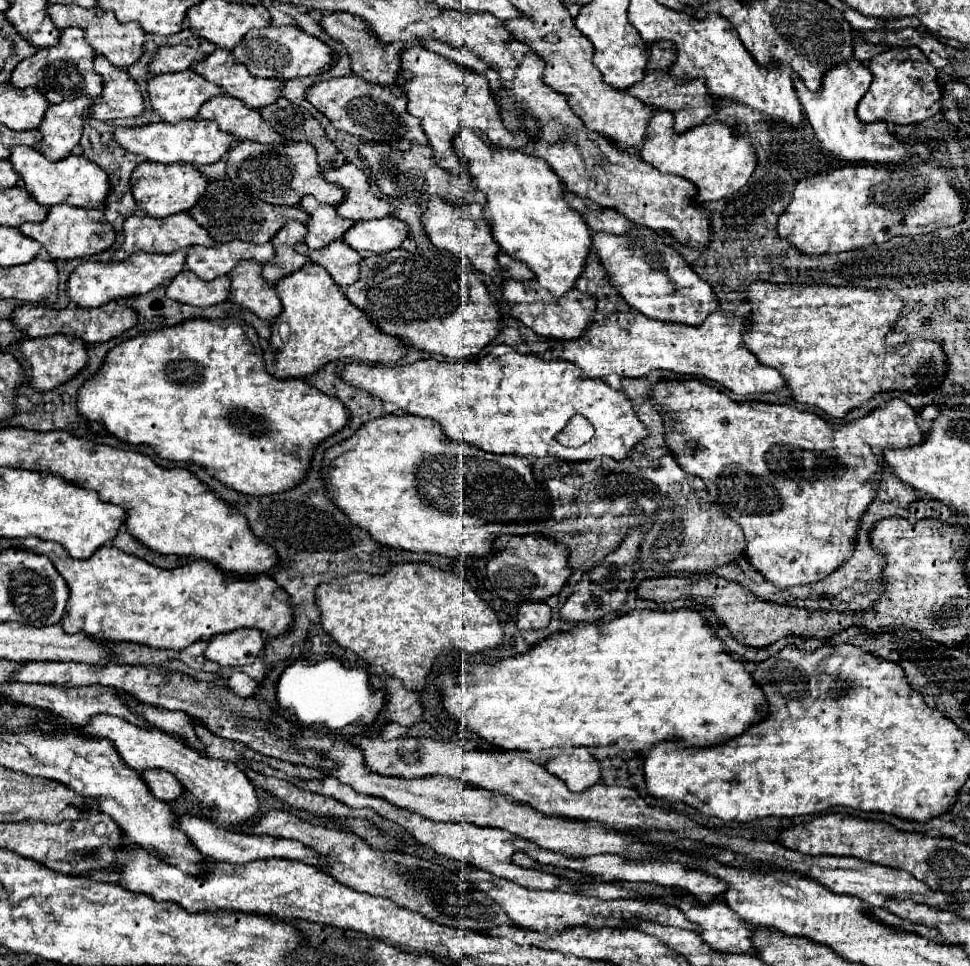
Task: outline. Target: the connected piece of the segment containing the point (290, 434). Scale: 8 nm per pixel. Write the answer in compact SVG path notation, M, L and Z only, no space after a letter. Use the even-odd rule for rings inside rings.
M191 319L185 321L181 325L173 325L173 327L163 327L163 329L155 329L143 335L135 335L123 343L119 343L117 347L113 347L103 365L99 367L99 371L89 377L81 389L77 391L77 409L83 417L87 417L89 421L97 421L101 423L111 435L119 437L121 441L127 443L145 443L157 449L157 455L161 459L169 459L169 461L185 461L185 463L195 463L207 471L211 471L211 475L221 481L223 485L227 485L229 489L235 489L239 493L247 493L247 495L271 495L271 493L281 493L291 489L295 483L299 483L309 467L313 449L319 441L323 441L325 437L337 433L339 429L345 427L349 413L343 407L343 403L335 397L329 397L325 393L319 393L319 389L311 387L309 383L305 383L303 379L275 379L265 371L265 363L263 363L263 353L261 353L261 345L259 345L259 337L255 333L255 329L243 321L227 321L227 323L215 323L215 321L207 321L207 319Z

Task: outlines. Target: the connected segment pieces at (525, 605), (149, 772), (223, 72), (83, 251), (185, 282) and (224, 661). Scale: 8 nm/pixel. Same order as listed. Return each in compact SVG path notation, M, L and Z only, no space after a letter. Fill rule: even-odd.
M523 601L517 611L519 629L541 629L551 621L551 607L545 601Z
M143 769L143 773L139 775L145 781L145 785L149 787L151 795L157 797L159 801L173 801L183 793L181 783L163 769Z
M215 49L211 57L205 57L203 61L199 61L199 65L193 65L191 69L207 81L225 89L227 95L243 101L247 107L253 109L259 109L279 99L279 91L283 87L283 81L279 79L253 77L243 63L233 59L229 49Z
M53 205L41 223L23 223L19 231L41 243L51 259L77 259L105 251L115 239L113 227L105 221L101 209L83 209L71 205Z
M183 271L167 285L165 295L173 301L197 307L217 305L229 295L229 279L219 277L215 281L201 281L193 271Z
M237 629L211 637L205 657L219 665L251 665L265 649L265 635L257 629Z

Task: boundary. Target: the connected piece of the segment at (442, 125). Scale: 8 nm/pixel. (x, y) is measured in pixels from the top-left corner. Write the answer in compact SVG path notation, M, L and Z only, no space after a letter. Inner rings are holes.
M413 45L401 51L401 77L397 79L397 85L407 99L407 111L421 119L421 129L427 135L429 147L433 149L433 157L443 169L455 171L457 175L465 171L465 163L453 147L453 137L463 127L487 133L495 147L523 149L525 141L519 135L511 135L503 127L485 75L465 69L447 57L427 51L421 45ZM405 73L411 73L411 77L405 77Z

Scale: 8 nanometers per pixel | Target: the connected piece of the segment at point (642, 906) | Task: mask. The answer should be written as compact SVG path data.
M465 867L461 871L461 877L465 877L473 889L485 893L491 901L495 901L509 915L509 919L515 925L529 927L529 929L535 929L541 933L559 933L571 925L587 925L591 929L623 927L621 919L627 919L627 917L651 919L657 923L665 923L665 925L681 927L681 929L691 929L691 931L699 929L697 925L687 921L677 907L657 903L657 901L639 901L639 899L603 901L599 897L587 897L583 893L573 893L573 891L567 893L567 891L559 891L559 889L549 889L549 891L545 891L545 889L523 889L523 885L515 885L513 881L503 881L501 877L495 877L487 871L481 871L475 867Z

